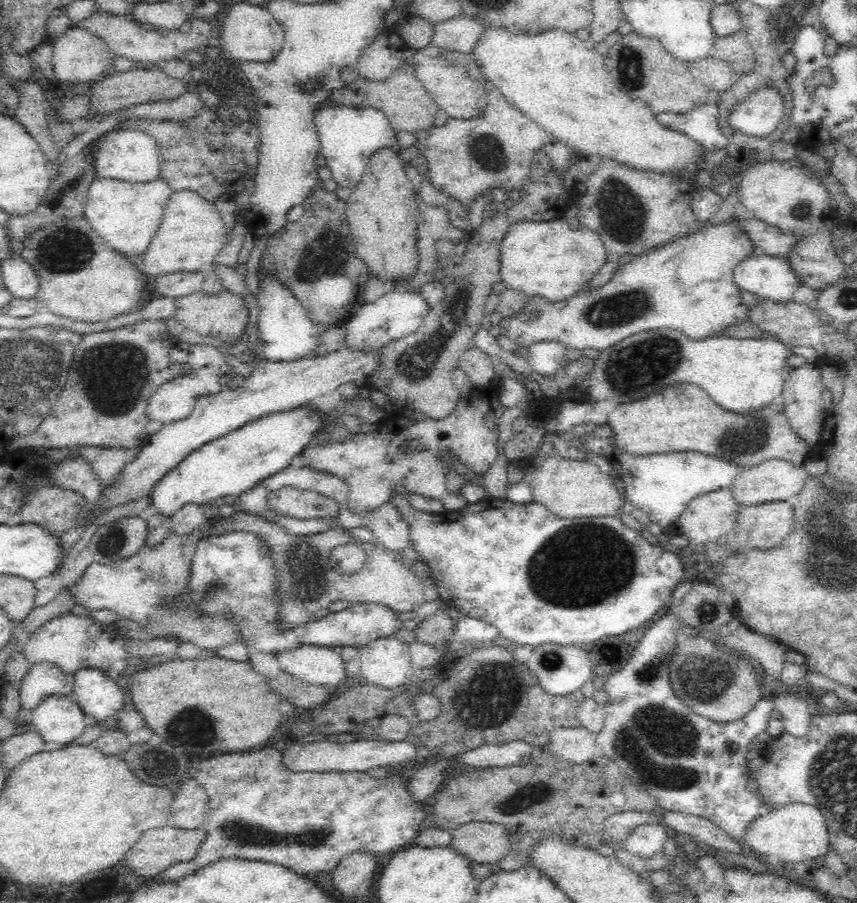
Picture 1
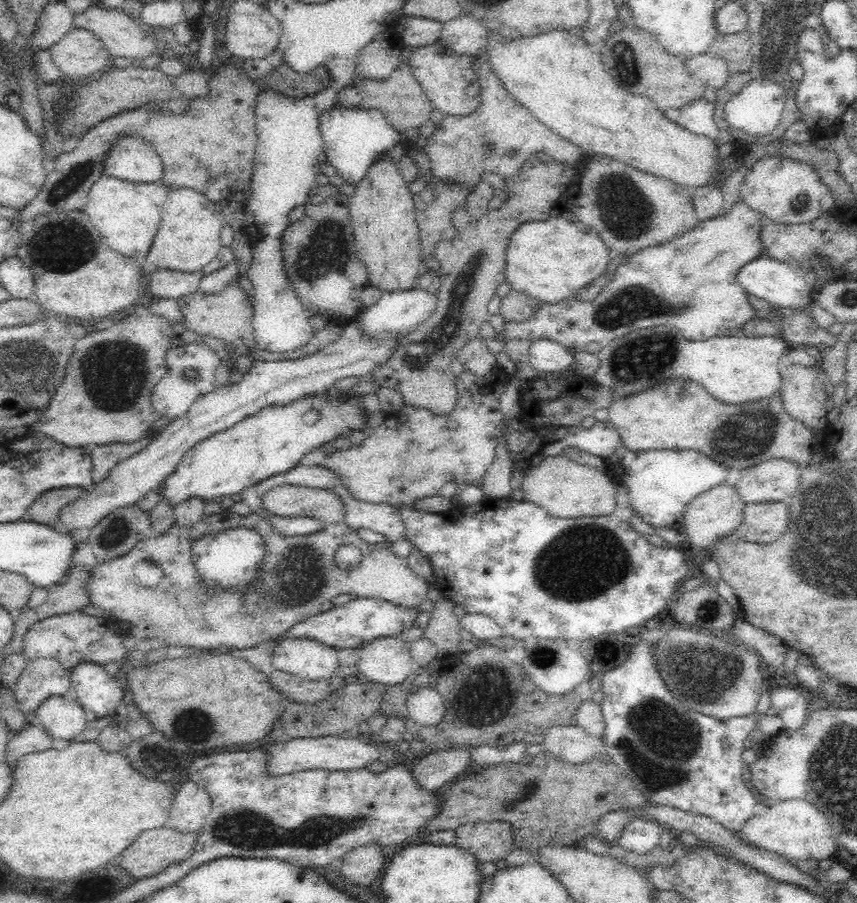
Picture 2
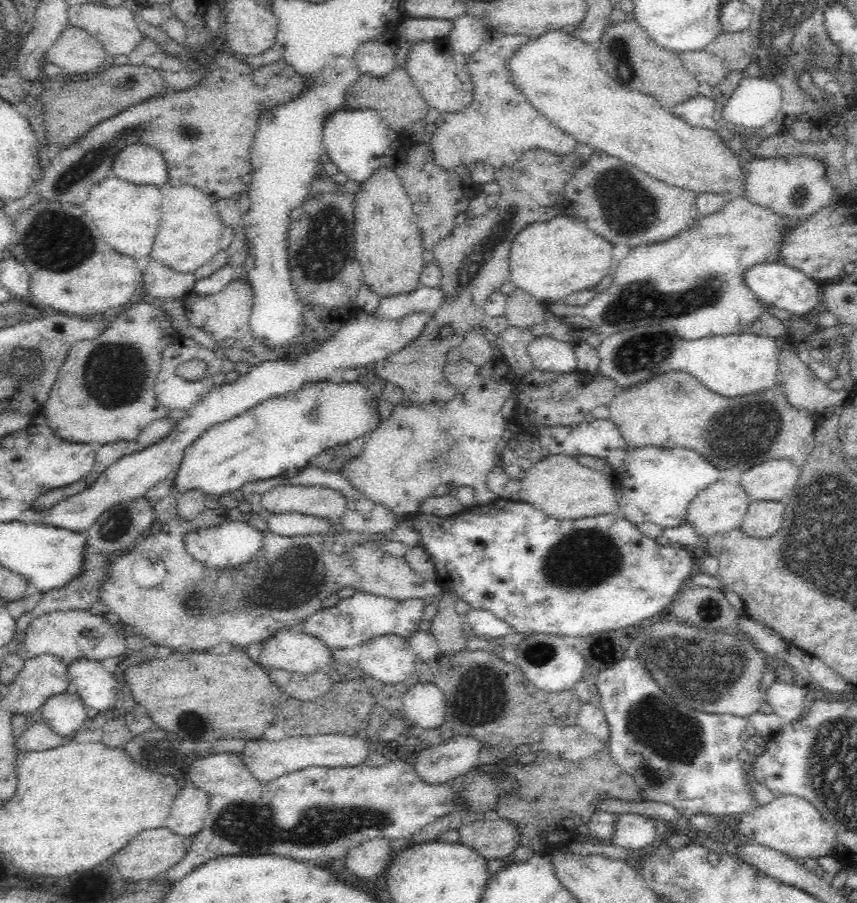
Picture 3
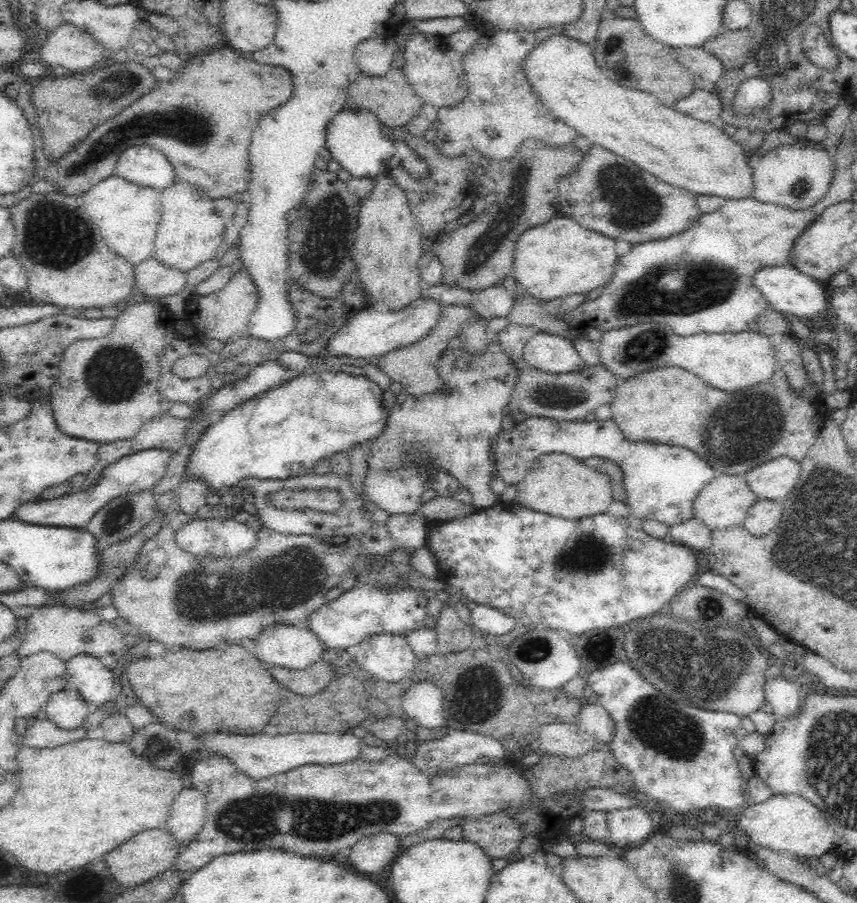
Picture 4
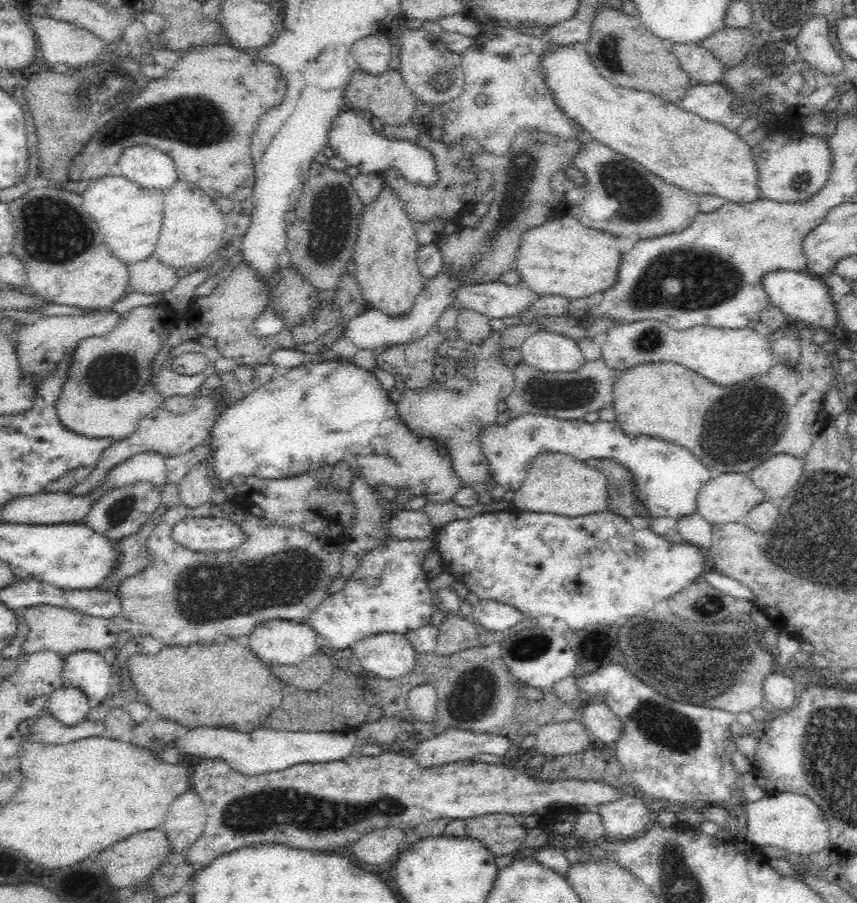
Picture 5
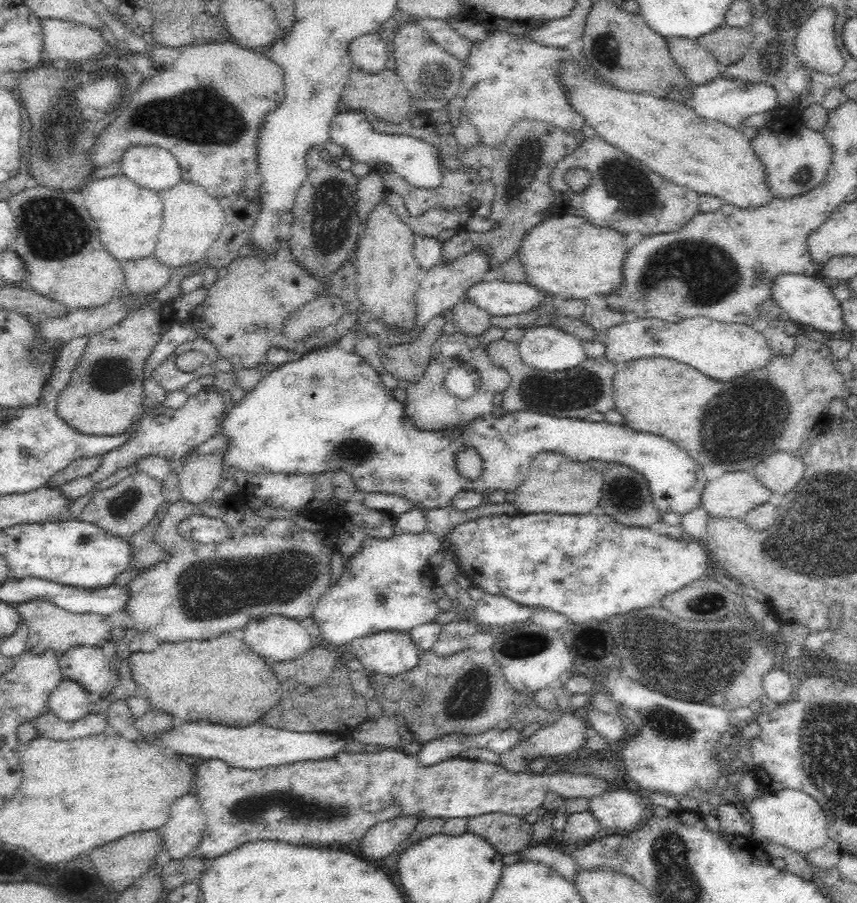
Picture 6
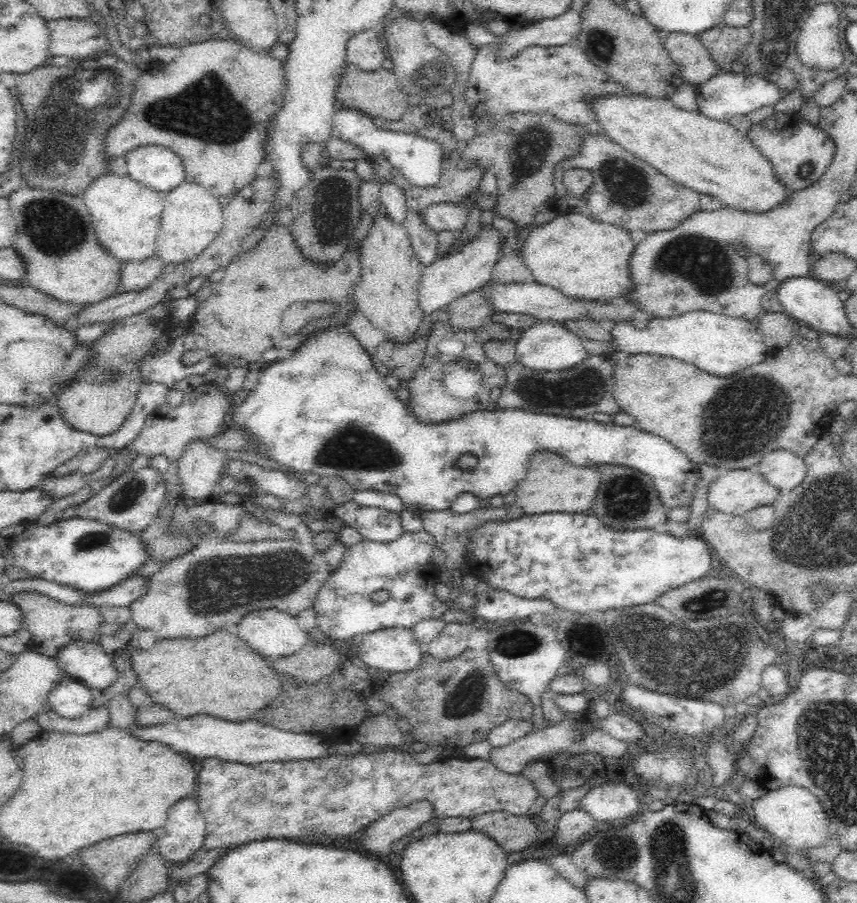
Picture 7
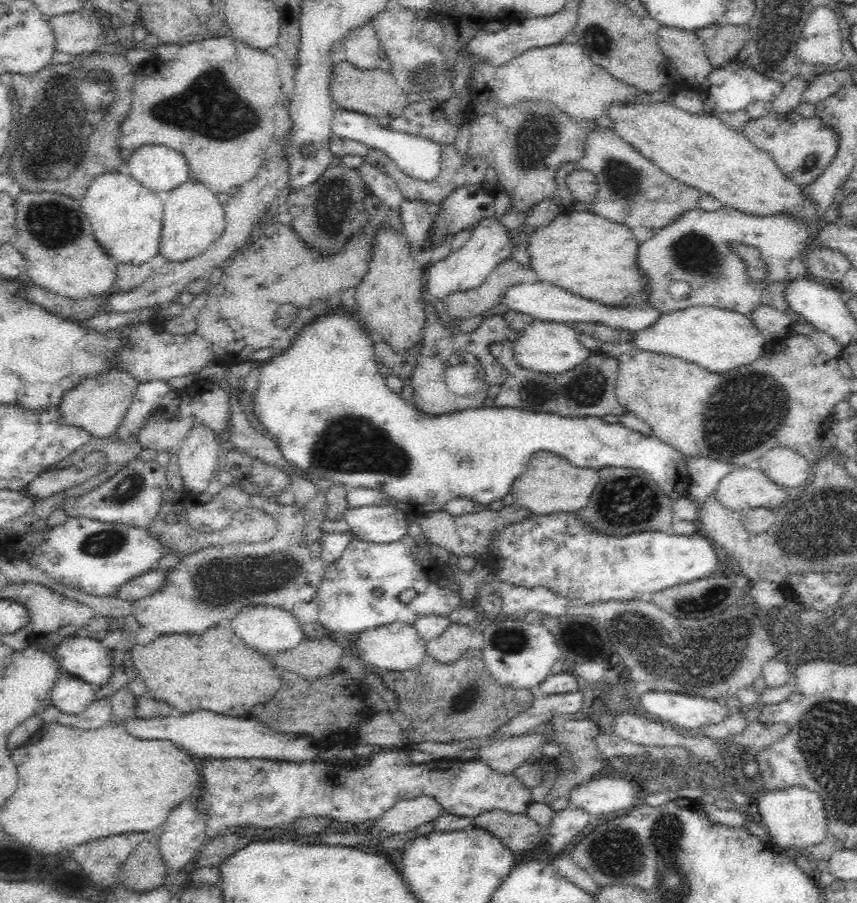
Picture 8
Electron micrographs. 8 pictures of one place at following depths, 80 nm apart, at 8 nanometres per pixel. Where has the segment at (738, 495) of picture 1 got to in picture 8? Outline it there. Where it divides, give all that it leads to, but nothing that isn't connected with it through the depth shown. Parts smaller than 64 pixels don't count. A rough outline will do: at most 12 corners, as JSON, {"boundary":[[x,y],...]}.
{"boundary":[[788,447],[759,460],[760,471],[787,490],[810,477],[811,462]]}

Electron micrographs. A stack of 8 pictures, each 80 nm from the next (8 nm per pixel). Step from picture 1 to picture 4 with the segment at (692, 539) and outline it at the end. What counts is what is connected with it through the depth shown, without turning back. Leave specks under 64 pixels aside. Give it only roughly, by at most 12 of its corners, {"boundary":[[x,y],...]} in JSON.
{"boundary":[[744,474],[718,475],[694,498],[711,531],[741,526],[758,497]]}

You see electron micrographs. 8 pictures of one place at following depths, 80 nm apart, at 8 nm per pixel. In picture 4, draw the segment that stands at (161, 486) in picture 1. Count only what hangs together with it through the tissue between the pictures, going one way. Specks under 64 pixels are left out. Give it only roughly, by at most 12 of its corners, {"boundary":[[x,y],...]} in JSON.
{"boundary":[[318,370],[210,423],[184,468],[223,495],[368,445],[383,390]]}

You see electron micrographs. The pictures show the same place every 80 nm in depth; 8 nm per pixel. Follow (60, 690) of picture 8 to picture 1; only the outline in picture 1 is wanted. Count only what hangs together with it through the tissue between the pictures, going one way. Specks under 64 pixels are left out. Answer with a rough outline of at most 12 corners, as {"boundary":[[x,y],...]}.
{"boundary":[[71,696],[48,697],[29,727],[47,744],[74,744],[87,728]]}

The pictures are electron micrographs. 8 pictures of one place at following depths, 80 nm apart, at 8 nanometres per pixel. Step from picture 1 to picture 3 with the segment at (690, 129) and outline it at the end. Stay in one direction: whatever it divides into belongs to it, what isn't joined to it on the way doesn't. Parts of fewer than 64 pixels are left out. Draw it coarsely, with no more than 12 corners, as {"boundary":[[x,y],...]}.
{"boundary":[[698,94],[669,109],[694,128],[716,131],[713,98]]}

